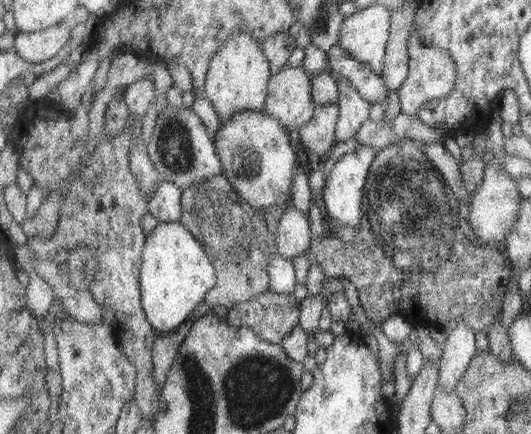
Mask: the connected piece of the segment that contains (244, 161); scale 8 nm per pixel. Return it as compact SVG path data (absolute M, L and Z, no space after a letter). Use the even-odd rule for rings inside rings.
M245 110L219 124L214 144L224 176L235 186L235 190L239 191L239 196L251 203L252 208L269 211L287 205L287 201L291 200L297 154L288 133L277 118L264 111Z

